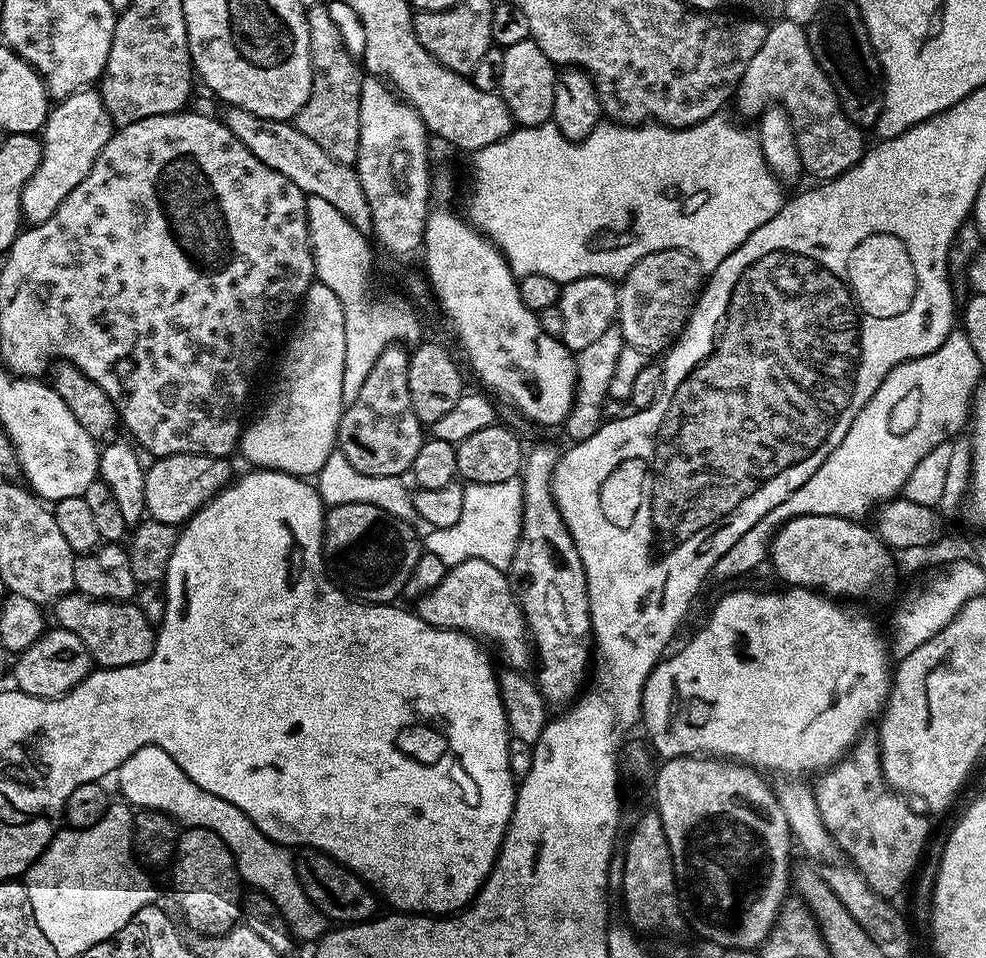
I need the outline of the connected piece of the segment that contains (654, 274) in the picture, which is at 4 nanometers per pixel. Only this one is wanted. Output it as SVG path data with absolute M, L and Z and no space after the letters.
M671 248L646 254L618 284L616 310L625 345L646 354L663 353L688 325L701 291L700 266L690 253Z

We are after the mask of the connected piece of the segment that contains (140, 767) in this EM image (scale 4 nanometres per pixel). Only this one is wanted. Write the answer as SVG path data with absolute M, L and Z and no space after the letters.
M153 744L142 746L142 750L134 750L126 762L114 773L114 780L120 783L120 792L136 807L136 810L147 810L149 812L165 812L173 820L179 822L184 828L205 828L218 838L231 850L232 861L236 864L236 875L241 881L249 885L249 889L266 894L274 906L278 906L280 916L288 925L289 932L297 941L312 940L316 942L329 931L330 921L323 916L306 898L306 894L298 890L296 883L296 870L294 867L294 856L283 844L275 844L234 802L226 802L198 786L183 772L162 750Z

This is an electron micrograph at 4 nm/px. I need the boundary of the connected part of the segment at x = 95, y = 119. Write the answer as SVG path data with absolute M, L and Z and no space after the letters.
M99 91L75 92L59 101L49 111L48 120L42 129L42 162L26 182L22 190L20 215L29 225L41 224L62 206L66 194L90 174L98 154L111 138L114 125Z

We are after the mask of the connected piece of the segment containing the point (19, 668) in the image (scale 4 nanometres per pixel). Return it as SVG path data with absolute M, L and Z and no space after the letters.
M52 626L41 634L34 646L15 657L15 687L31 696L54 700L57 696L65 696L70 689L81 684L93 670L94 661L86 642L82 642L78 634L70 634L70 630Z

